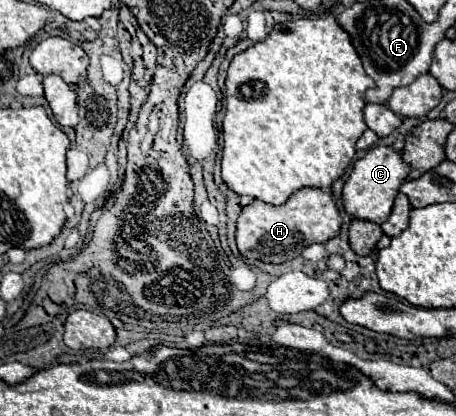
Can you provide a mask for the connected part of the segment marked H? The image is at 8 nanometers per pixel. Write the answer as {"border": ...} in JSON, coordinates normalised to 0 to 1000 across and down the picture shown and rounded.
{"border":[[[660,452],[638,466],[616,495],[594,495],[572,481],[555,481],[533,495],[520,524],[520,596],[542,625],[572,625],[581,635],[621,635],[651,620],[673,591],[717,582],[743,563],[748,519],[726,462],[700,452]]]}

